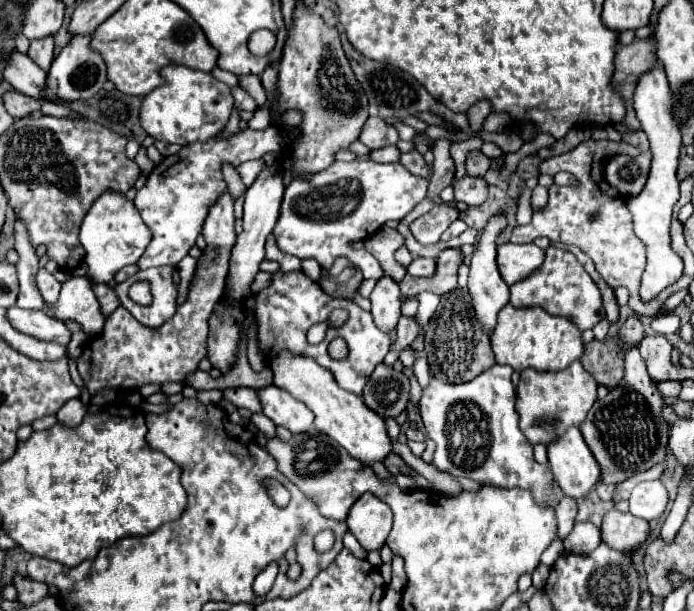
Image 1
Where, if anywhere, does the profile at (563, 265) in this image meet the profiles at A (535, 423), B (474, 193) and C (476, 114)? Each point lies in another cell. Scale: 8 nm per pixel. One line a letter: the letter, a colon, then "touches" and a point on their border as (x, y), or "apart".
A: apart
B: apart
C: apart

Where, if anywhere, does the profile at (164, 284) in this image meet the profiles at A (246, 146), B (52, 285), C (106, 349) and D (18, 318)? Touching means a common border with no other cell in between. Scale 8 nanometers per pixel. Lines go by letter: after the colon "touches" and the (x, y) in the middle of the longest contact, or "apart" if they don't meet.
A: touches (157, 266)
B: apart
C: touches (143, 323)
D: apart

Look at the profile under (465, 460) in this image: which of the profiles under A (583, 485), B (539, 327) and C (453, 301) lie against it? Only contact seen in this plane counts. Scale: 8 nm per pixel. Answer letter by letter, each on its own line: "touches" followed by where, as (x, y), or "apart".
A: touches (551, 471)
B: touches (507, 365)
C: touches (466, 381)

